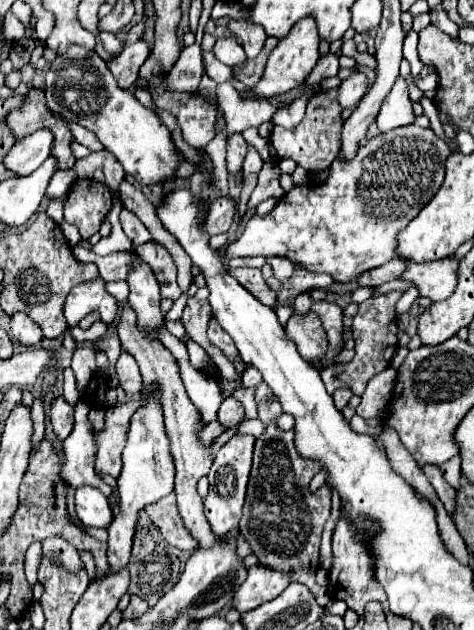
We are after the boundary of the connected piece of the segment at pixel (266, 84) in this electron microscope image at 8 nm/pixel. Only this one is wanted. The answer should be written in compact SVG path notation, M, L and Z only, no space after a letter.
M304 17L300 19L290 33L278 43L278 47L270 53L264 75L260 79L260 83L252 89L254 93L258 93L260 97L274 97L274 95L282 95L286 91L290 91L296 85L302 85L302 81L310 75L310 71L314 69L318 57L320 57L320 35L318 35L318 25L314 17Z

